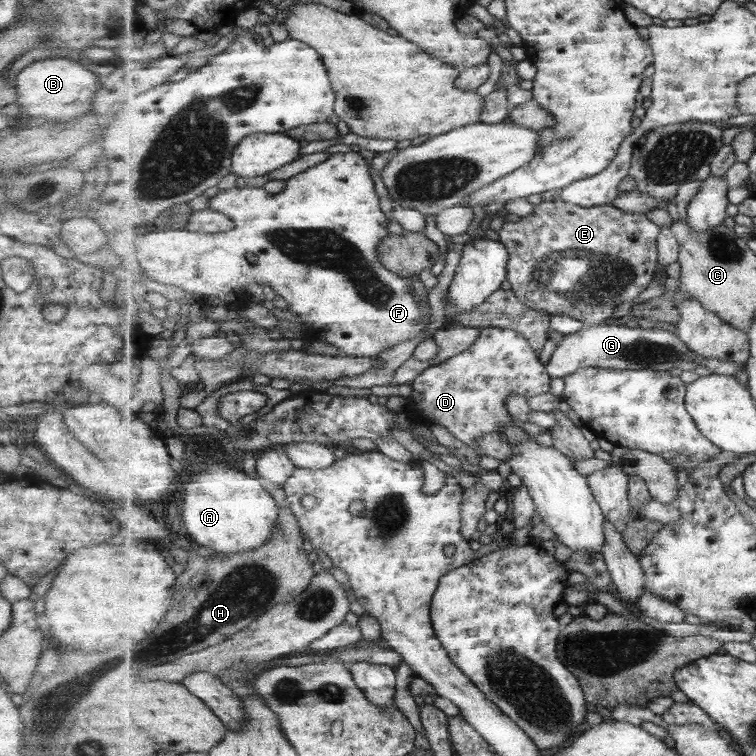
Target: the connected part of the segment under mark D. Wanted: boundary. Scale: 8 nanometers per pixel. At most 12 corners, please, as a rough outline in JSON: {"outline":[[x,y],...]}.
{"outline":[[481,329],[412,381],[409,414],[459,441],[514,426],[551,376],[516,330]]}

